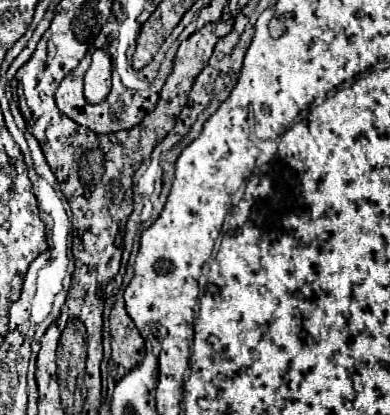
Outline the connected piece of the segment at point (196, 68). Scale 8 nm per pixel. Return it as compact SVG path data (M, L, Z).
M230 22L206 24L202 29L194 32L190 38L186 38L186 40L180 44L180 48L178 48L178 52L176 52L176 58L174 58L174 70L172 70L172 74L166 78L166 84L164 84L164 88L162 88L162 92L160 92L160 100L158 100L156 108L154 108L150 114L144 116L146 124L154 124L154 128L166 128L168 132L174 128L174 124L176 124L182 108L184 108L186 102L188 102L188 94L190 94L190 90L192 90L192 84L194 84L196 76L200 74L200 70L202 70L202 68L208 64L208 60L210 60L210 54L212 54L212 50L214 50L216 40L222 38L222 36L226 36L226 34L230 32L230 28L232 28Z

